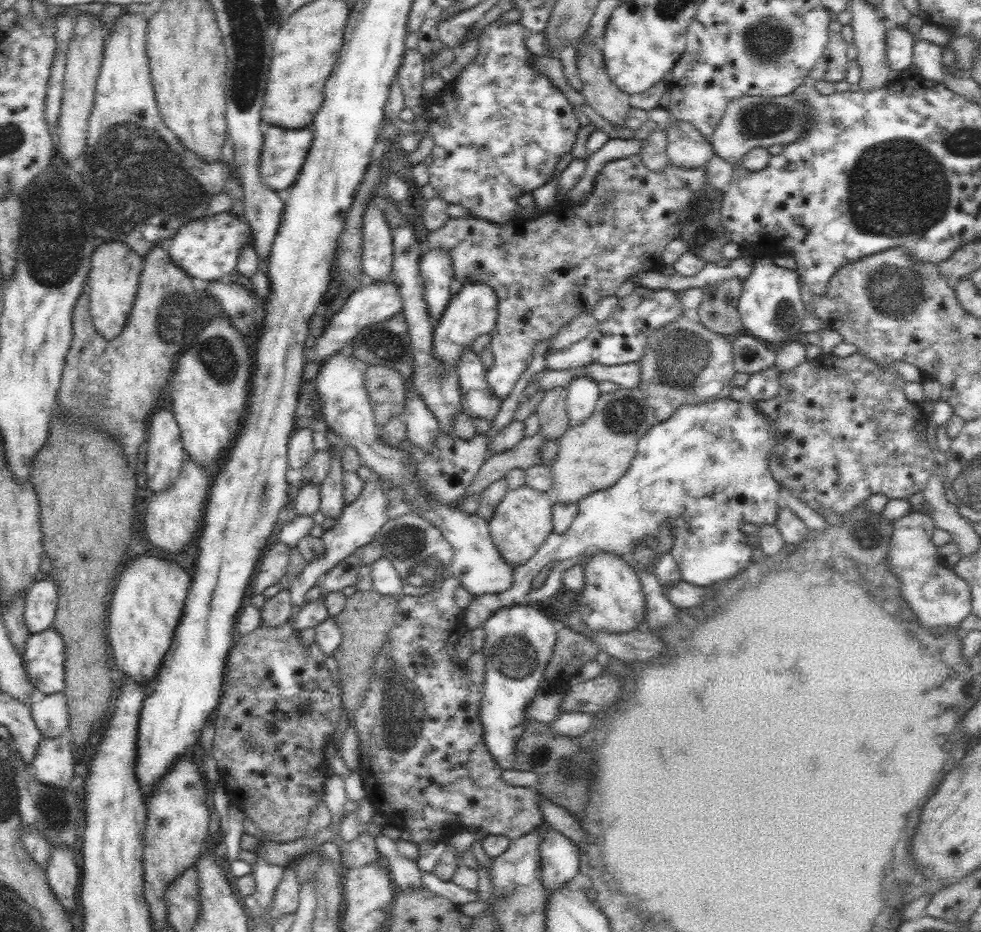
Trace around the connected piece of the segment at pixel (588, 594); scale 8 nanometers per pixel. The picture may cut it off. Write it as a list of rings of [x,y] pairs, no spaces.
[[[610,551],[592,555],[583,564],[586,585],[580,594],[580,600],[575,603],[575,609],[590,631],[622,633],[636,629],[644,621],[647,604],[641,579],[634,568],[624,557]]]

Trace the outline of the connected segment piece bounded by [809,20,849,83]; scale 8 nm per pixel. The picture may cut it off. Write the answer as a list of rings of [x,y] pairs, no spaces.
[[[838,20],[831,21],[826,49],[822,51],[816,65],[810,69],[809,76],[817,81],[827,80],[836,83],[846,78],[849,60],[846,55],[847,44],[842,36],[842,26]]]

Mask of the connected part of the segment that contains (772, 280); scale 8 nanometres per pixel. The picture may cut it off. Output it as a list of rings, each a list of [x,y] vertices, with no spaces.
[[[766,255],[756,258],[749,277],[743,282],[738,302],[738,312],[747,334],[773,343],[773,346],[802,339],[801,326],[805,306],[798,276],[796,270],[780,267]]]

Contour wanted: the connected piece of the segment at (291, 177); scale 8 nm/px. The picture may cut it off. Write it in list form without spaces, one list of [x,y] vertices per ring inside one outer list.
[[[265,126],[262,151],[260,151],[260,176],[272,190],[284,194],[296,181],[306,161],[313,141],[312,128],[282,128]]]

